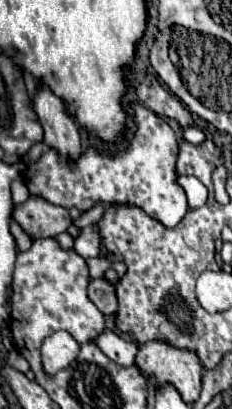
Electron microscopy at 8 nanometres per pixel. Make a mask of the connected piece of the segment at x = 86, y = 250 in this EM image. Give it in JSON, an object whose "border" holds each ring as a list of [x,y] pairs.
{"border":[[[88,226],[80,232],[80,236],[74,242],[74,248],[82,258],[92,258],[92,256],[100,256],[100,234],[96,230],[96,226]]]}

